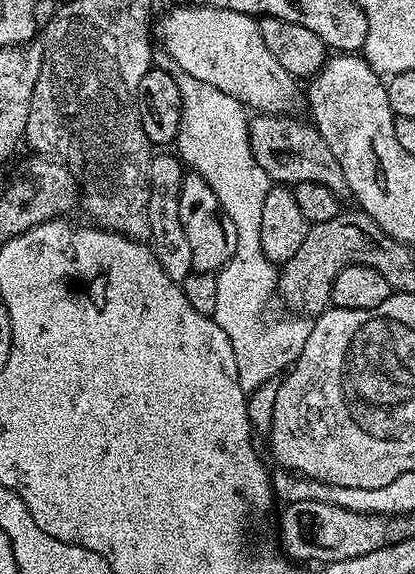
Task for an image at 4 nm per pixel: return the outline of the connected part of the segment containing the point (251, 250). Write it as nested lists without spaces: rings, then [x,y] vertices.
[[[179,72],[175,74],[177,88],[181,92],[181,124],[177,139],[177,154],[194,173],[199,174],[213,188],[217,200],[221,200],[221,208],[229,212],[233,224],[237,228],[237,252],[215,274],[217,280],[217,308],[213,315],[215,322],[229,336],[229,344],[233,344],[233,356],[237,359],[237,380],[241,380],[241,388],[254,392],[262,388],[266,382],[274,383],[288,368],[294,367],[301,356],[301,348],[309,340],[312,319],[302,316],[287,316],[276,322],[267,323],[263,317],[267,314],[267,301],[277,294],[277,266],[261,252],[261,207],[265,205],[265,196],[272,188],[271,177],[257,164],[249,144],[248,111],[233,96],[225,96],[213,84],[205,84],[193,76]]]

